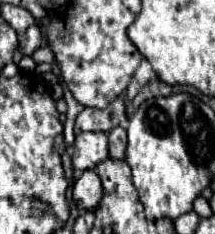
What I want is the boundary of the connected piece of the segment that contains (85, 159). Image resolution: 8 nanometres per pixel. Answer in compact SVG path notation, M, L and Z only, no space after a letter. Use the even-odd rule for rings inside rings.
M78 133L74 141L74 155L72 155L72 165L76 169L92 169L100 161L108 157L108 141L106 133Z

